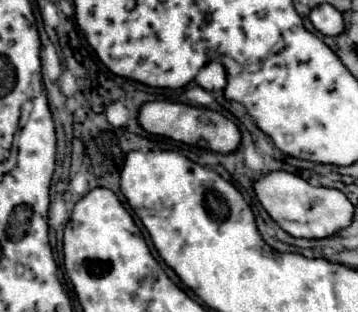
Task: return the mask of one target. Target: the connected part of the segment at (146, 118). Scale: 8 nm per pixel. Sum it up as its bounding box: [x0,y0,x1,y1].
[139,100,241,154]

